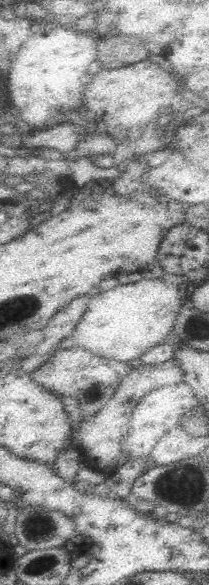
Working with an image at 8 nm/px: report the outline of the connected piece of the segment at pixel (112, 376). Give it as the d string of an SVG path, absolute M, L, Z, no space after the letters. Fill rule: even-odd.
M69 345L61 347L53 354L53 358L49 358L39 370L31 372L31 378L35 382L39 382L41 386L45 386L47 390L55 392L55 394L73 394L73 398L77 398L79 404L87 404L91 408L97 408L97 410L81 412L83 416L91 416L91 414L99 412L113 398L113 394L117 392L117 388L121 384L121 378L127 376L127 374L129 374L127 364L121 364L121 362L115 362L115 360L105 360L105 358L95 356L87 350L81 350L77 346ZM83 394L91 394L91 396L83 396Z

